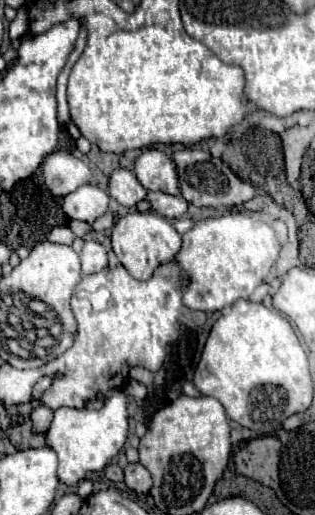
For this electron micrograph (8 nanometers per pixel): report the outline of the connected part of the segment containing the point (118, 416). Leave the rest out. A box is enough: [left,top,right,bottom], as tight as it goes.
[47,389,129,485]

